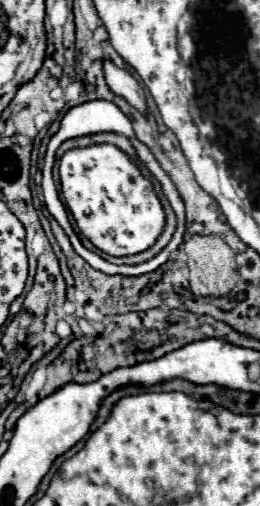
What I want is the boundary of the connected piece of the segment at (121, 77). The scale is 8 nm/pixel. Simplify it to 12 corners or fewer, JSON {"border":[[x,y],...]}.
{"border":[[104,59],[104,79],[112,93],[146,111],[144,89],[126,71]]}

